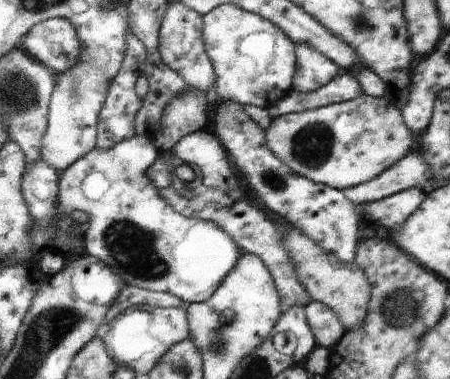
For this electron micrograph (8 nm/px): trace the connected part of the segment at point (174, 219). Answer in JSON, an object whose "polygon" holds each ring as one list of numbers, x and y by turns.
{"polygon":[[138,133,109,150,97,150,96,147,59,174,57,204,65,216,69,216,70,207,89,214,83,254,99,258,119,276,123,286,133,285,147,291,173,294,186,304,205,302,235,269,235,264,241,259,241,250,217,224,181,216,159,196,159,189,147,178,147,172,158,156,153,141]]}

